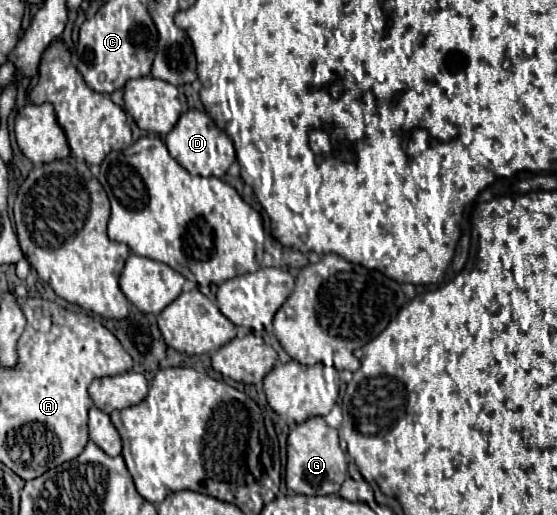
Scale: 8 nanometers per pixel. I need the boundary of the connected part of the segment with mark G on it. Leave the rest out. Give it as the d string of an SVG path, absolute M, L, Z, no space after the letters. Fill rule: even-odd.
M321 416L309 418L299 424L287 438L287 470L285 484L297 494L317 496L317 494L335 494L339 492L343 480L347 478L347 458L339 446L338 431Z

